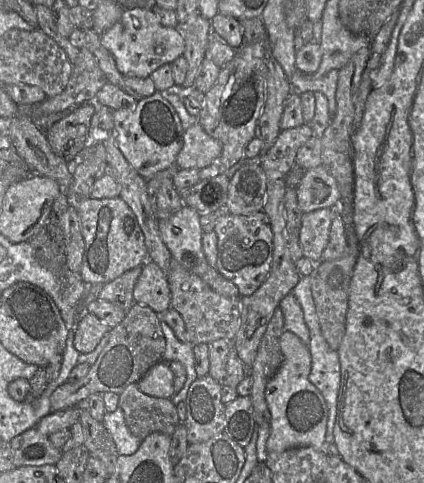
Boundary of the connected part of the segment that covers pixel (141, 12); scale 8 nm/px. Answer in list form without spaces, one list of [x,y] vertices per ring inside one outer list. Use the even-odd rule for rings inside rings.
[[[150,7],[124,9],[120,19],[101,34],[101,44],[113,55],[124,76],[147,77],[160,66],[172,63],[185,50],[180,28],[164,26]]]

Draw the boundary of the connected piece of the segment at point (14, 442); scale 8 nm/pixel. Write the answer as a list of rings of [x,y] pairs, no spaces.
[[[37,427],[15,436],[8,444],[13,451],[16,467],[56,465],[62,455],[61,449],[54,447],[49,437]]]

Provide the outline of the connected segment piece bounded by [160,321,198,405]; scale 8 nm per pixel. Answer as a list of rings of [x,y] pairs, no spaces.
[[[163,321],[160,322],[166,339],[166,348],[162,357],[164,362],[178,361],[186,370],[186,381],[181,389],[171,398],[176,405],[184,402],[190,385],[198,378],[195,371],[193,344],[180,341],[173,330]]]

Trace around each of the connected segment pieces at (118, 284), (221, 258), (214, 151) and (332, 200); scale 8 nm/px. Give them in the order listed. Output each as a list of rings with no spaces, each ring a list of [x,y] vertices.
[[[142,266],[132,268],[118,278],[105,283],[97,298],[113,303],[128,311],[135,303],[133,297],[134,286],[142,272]]]
[[[259,211],[250,215],[219,213],[213,231],[217,235],[217,259],[215,269],[231,281],[239,290],[240,296],[253,294],[269,275],[273,259],[273,233],[268,215]]]
[[[199,122],[183,132],[183,146],[177,155],[177,168],[204,168],[218,162],[222,147],[218,140],[207,134]]]
[[[321,164],[305,171],[297,186],[297,200],[303,213],[336,208],[340,202],[340,189],[335,178]]]

